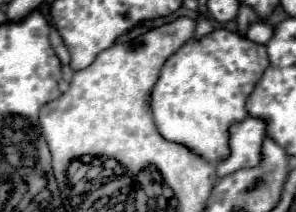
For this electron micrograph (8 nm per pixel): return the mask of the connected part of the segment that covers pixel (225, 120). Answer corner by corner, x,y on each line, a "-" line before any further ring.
215,29
201,39
189,39
179,51
175,51
163,65
159,81
155,83
151,91
151,111
155,117
155,125
159,133
175,143
187,145
197,155
205,157
207,161
219,163
229,155
229,127
233,123
239,123
247,117
245,101
251,95
253,87
261,79
263,71
269,65
267,47
249,41
247,37
241,37
235,31
229,29

